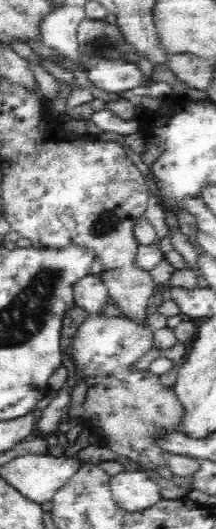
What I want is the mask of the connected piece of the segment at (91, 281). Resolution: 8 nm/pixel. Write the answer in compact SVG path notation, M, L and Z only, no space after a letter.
M93 274L78 277L72 283L71 291L75 305L85 309L89 314L99 314L101 307L109 299L108 289L98 276Z

